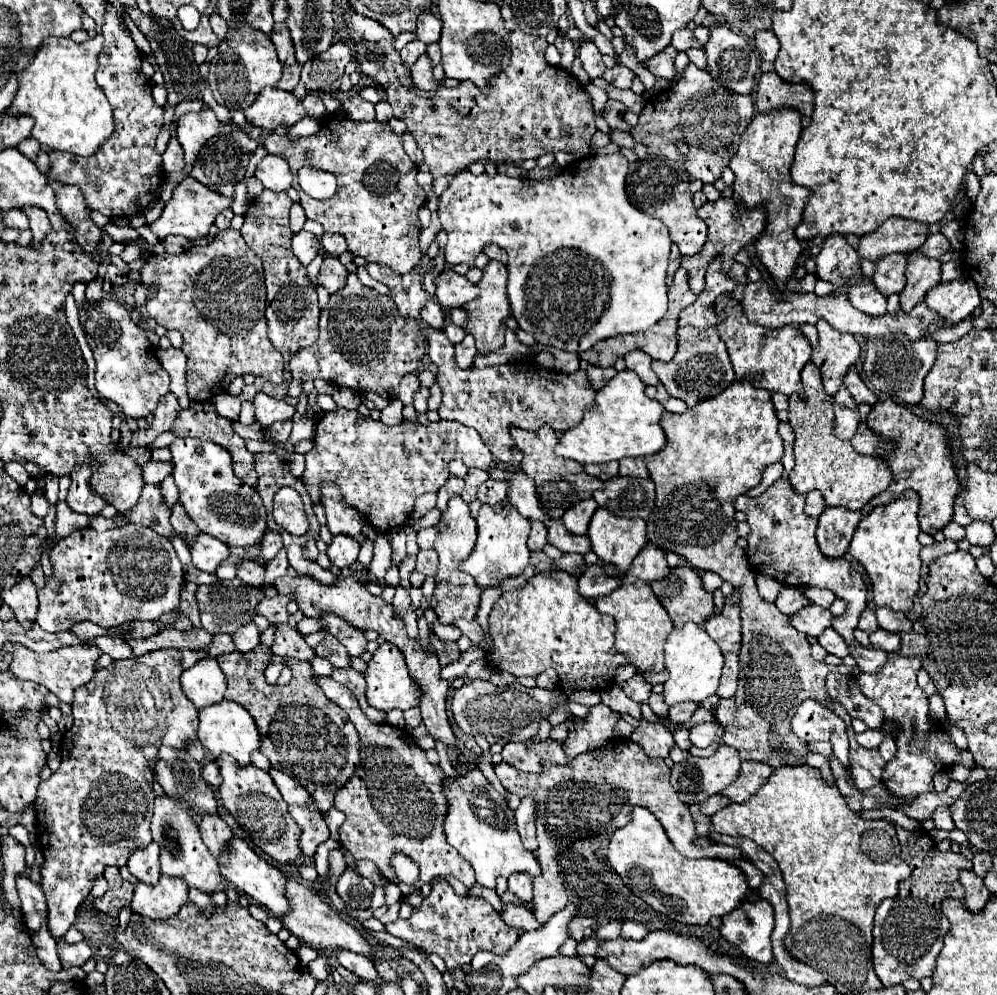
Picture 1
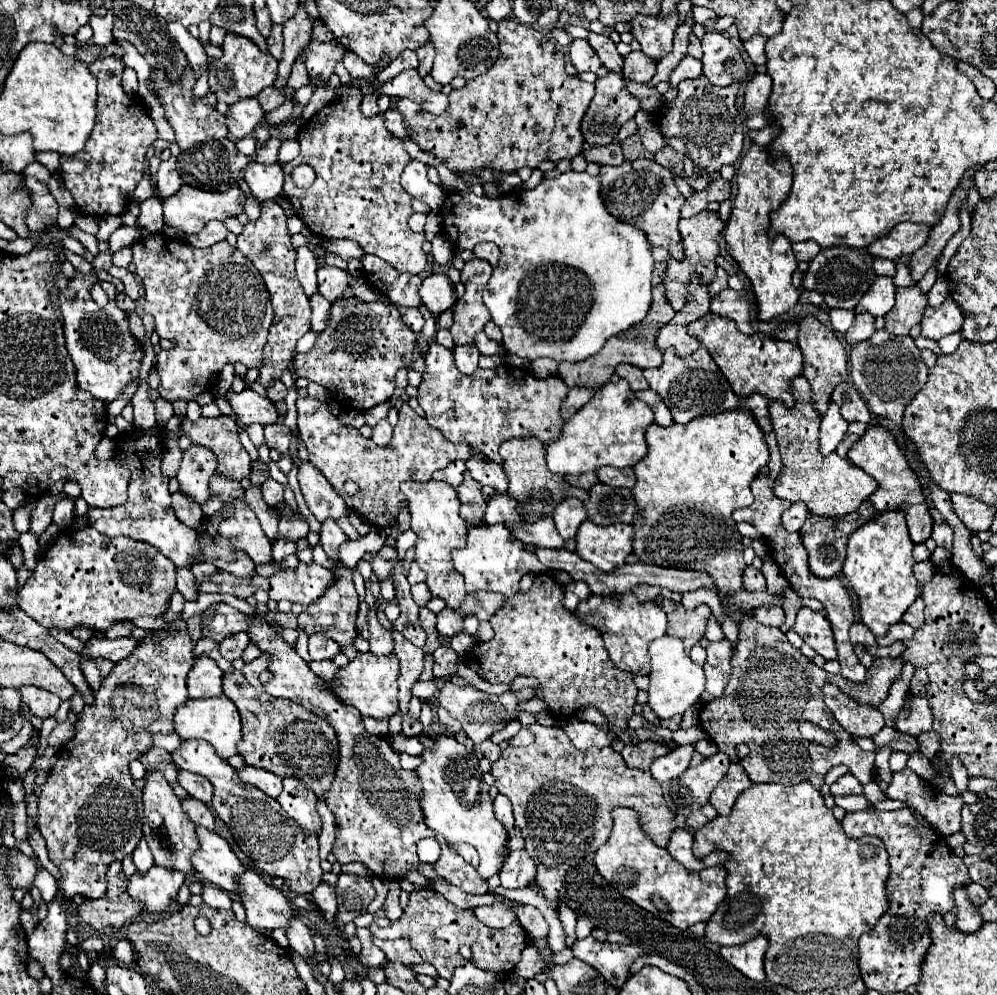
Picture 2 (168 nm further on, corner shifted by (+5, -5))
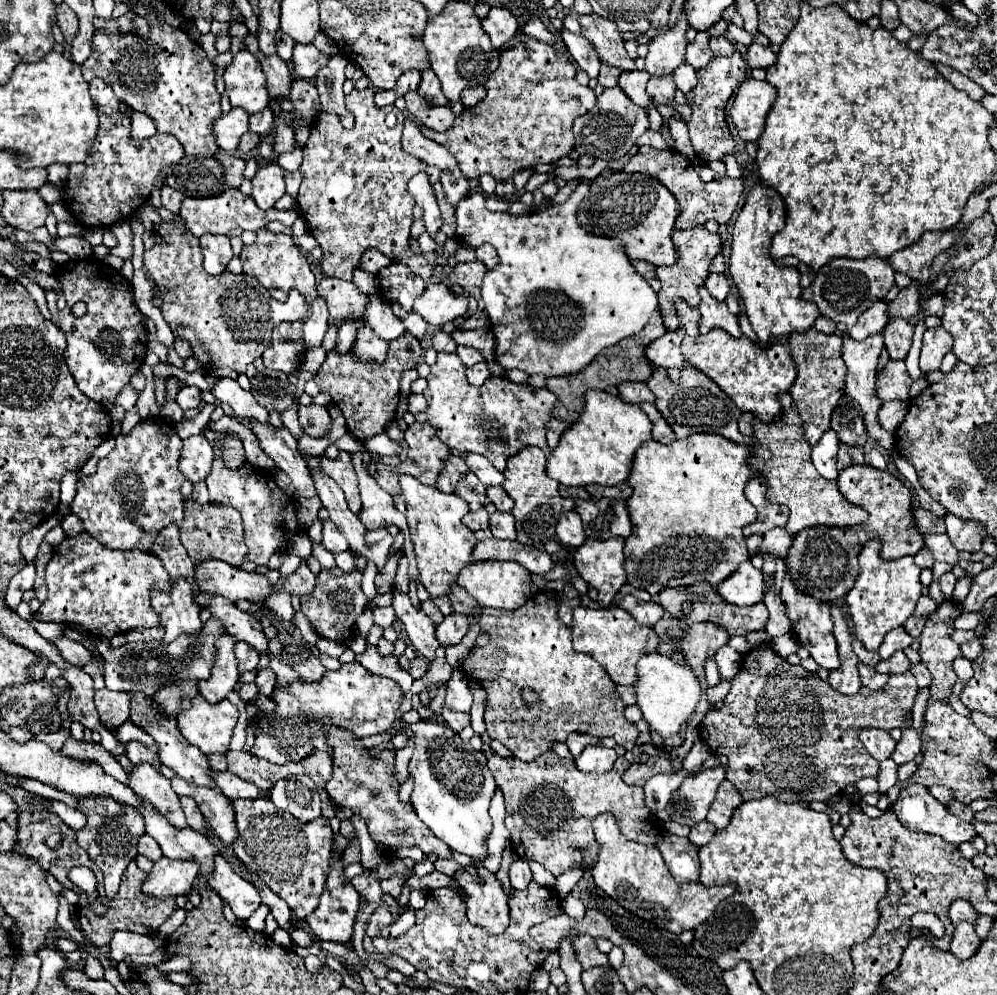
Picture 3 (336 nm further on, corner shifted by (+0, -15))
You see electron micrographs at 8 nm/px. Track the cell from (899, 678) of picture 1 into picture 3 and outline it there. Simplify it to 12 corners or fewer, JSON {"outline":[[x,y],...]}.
{"outline":[[903,787],[891,805],[911,831],[961,845],[973,825],[923,787]]}

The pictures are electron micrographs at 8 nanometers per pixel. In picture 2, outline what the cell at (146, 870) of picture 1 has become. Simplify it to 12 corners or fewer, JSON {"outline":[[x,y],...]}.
{"outline":[[144,837],[132,853],[134,865],[146,873],[154,865]]}

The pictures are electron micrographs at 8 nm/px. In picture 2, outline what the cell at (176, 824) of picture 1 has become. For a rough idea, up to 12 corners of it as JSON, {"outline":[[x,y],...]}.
{"outline":[[146,771],[144,835],[154,863],[194,873],[194,825],[162,777]]}

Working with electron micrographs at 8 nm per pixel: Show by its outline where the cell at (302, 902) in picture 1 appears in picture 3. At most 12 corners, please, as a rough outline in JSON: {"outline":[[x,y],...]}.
{"outline":[[215,857],[209,885],[241,921],[261,905],[253,883]]}

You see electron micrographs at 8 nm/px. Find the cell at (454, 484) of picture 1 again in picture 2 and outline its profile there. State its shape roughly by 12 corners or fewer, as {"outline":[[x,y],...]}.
{"outline":[[454,461],[434,473],[436,481],[458,487],[466,471],[464,461]]}

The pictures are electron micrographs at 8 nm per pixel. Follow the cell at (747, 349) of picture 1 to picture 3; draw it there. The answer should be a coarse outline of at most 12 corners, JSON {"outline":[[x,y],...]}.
{"outline":[[721,329],[687,337],[685,359],[741,411],[781,415],[797,367],[789,347],[761,349]]}

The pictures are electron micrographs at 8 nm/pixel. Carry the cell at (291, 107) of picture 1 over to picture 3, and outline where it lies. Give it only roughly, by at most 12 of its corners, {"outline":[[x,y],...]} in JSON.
{"outline":[[239,107],[217,119],[219,147],[237,155],[239,139],[249,131],[249,113]]}

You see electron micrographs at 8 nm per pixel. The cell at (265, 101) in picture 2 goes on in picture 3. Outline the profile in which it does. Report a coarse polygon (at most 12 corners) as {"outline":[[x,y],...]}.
{"outline":[[265,107],[249,117],[249,129],[267,135],[273,129],[273,111]]}

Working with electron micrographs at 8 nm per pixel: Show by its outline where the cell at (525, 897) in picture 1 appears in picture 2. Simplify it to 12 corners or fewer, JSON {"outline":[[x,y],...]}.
{"outline":[[510,851],[500,881],[524,889],[536,877],[526,851]]}

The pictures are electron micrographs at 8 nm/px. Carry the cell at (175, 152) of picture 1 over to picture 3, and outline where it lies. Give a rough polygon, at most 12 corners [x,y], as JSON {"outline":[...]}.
{"outline":[[167,185],[161,189],[161,203],[177,213],[183,193]]}

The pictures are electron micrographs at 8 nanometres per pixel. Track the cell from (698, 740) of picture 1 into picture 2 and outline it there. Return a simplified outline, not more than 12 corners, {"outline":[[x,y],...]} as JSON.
{"outline":[[682,745],[650,765],[658,783],[680,777],[694,753]]}

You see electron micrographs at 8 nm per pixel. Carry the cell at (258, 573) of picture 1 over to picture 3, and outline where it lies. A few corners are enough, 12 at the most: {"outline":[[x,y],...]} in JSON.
{"outline":[[185,499],[181,543],[193,563],[247,561],[241,515]]}

